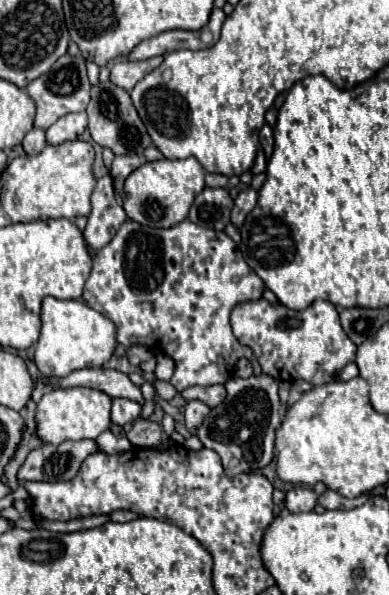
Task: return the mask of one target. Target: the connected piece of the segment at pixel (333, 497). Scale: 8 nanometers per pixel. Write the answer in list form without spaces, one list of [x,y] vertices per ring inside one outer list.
[[[326,490],[320,498],[318,498],[318,504],[324,506],[324,508],[338,508],[338,510],[346,510],[346,508],[356,508],[360,504],[364,504],[370,496],[364,494],[360,498],[354,498],[354,500],[346,500],[344,496],[340,496],[338,492],[334,490]]]

